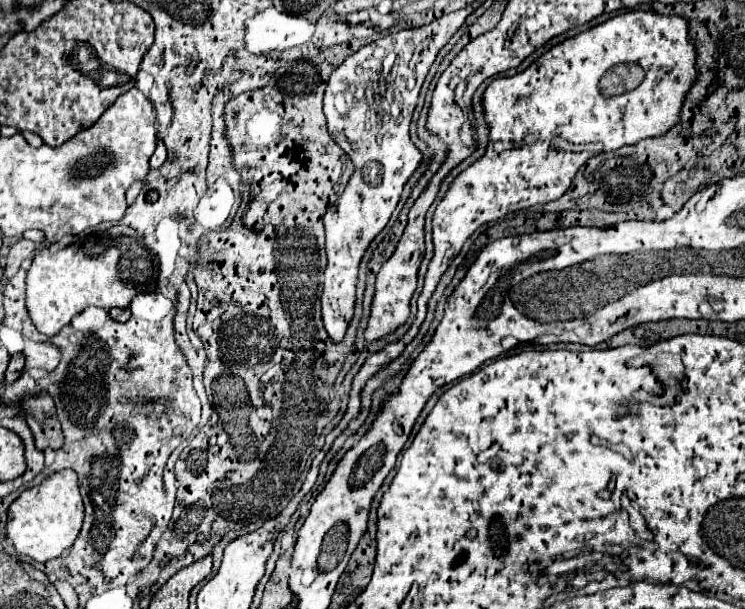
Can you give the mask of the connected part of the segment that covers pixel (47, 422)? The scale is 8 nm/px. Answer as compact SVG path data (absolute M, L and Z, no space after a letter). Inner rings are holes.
M37 396L25 400L21 406L29 422L29 428L35 436L37 450L39 452L45 452L47 448L59 450L63 446L63 432L55 416L53 400L49 396Z

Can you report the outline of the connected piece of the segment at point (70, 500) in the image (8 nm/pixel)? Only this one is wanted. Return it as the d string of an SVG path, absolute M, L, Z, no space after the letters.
M67 468L49 476L39 486L21 492L21 496L9 506L7 536L11 538L17 554L29 556L37 562L47 562L59 558L75 544L83 526L83 516L85 508L77 484L77 474Z

